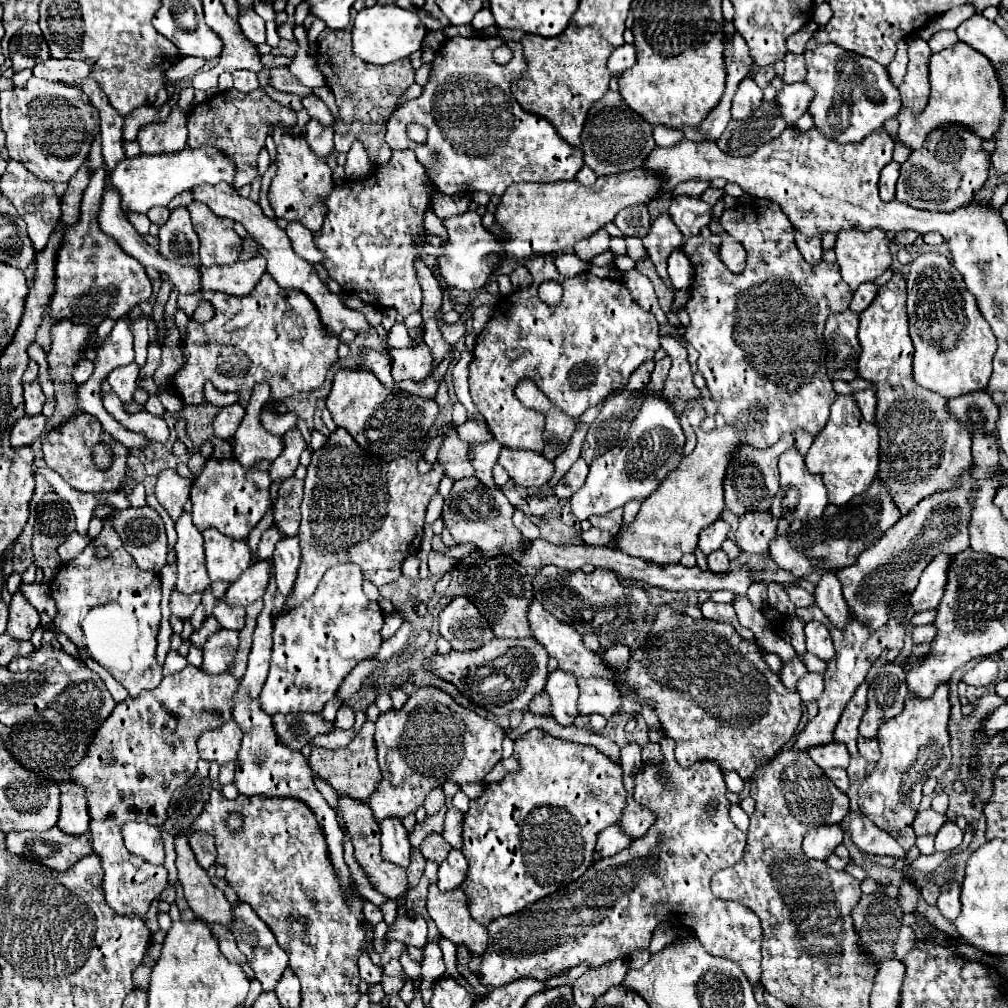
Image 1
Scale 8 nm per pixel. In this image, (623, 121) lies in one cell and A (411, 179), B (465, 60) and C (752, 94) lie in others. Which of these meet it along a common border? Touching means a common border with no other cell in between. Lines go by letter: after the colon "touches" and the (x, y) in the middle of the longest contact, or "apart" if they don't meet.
A: apart
B: touches (582, 155)
C: apart

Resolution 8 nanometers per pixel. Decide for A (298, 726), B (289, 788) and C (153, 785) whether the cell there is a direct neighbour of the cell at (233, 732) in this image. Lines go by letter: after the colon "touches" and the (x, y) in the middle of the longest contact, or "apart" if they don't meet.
A: apart
B: touches (241, 737)
C: touches (206, 731)

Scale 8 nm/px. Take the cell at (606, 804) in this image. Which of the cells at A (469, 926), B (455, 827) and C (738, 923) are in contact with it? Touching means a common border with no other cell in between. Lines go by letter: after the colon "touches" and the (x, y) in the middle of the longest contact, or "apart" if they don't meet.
A: touches (469, 909)
B: touches (462, 832)
C: touches (543, 897)

